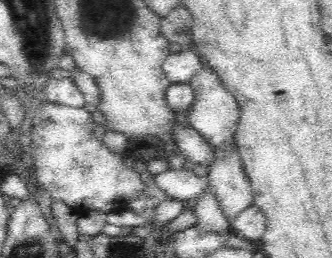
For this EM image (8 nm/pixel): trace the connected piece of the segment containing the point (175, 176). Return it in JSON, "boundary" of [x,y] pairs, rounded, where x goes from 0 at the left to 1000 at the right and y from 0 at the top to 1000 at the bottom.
{"boundary":[[[503,655],[464,682],[464,709],[500,748],[506,767],[542,775],[572,775],[590,767],[614,744],[633,736],[627,694],[590,682],[578,655]]]}

